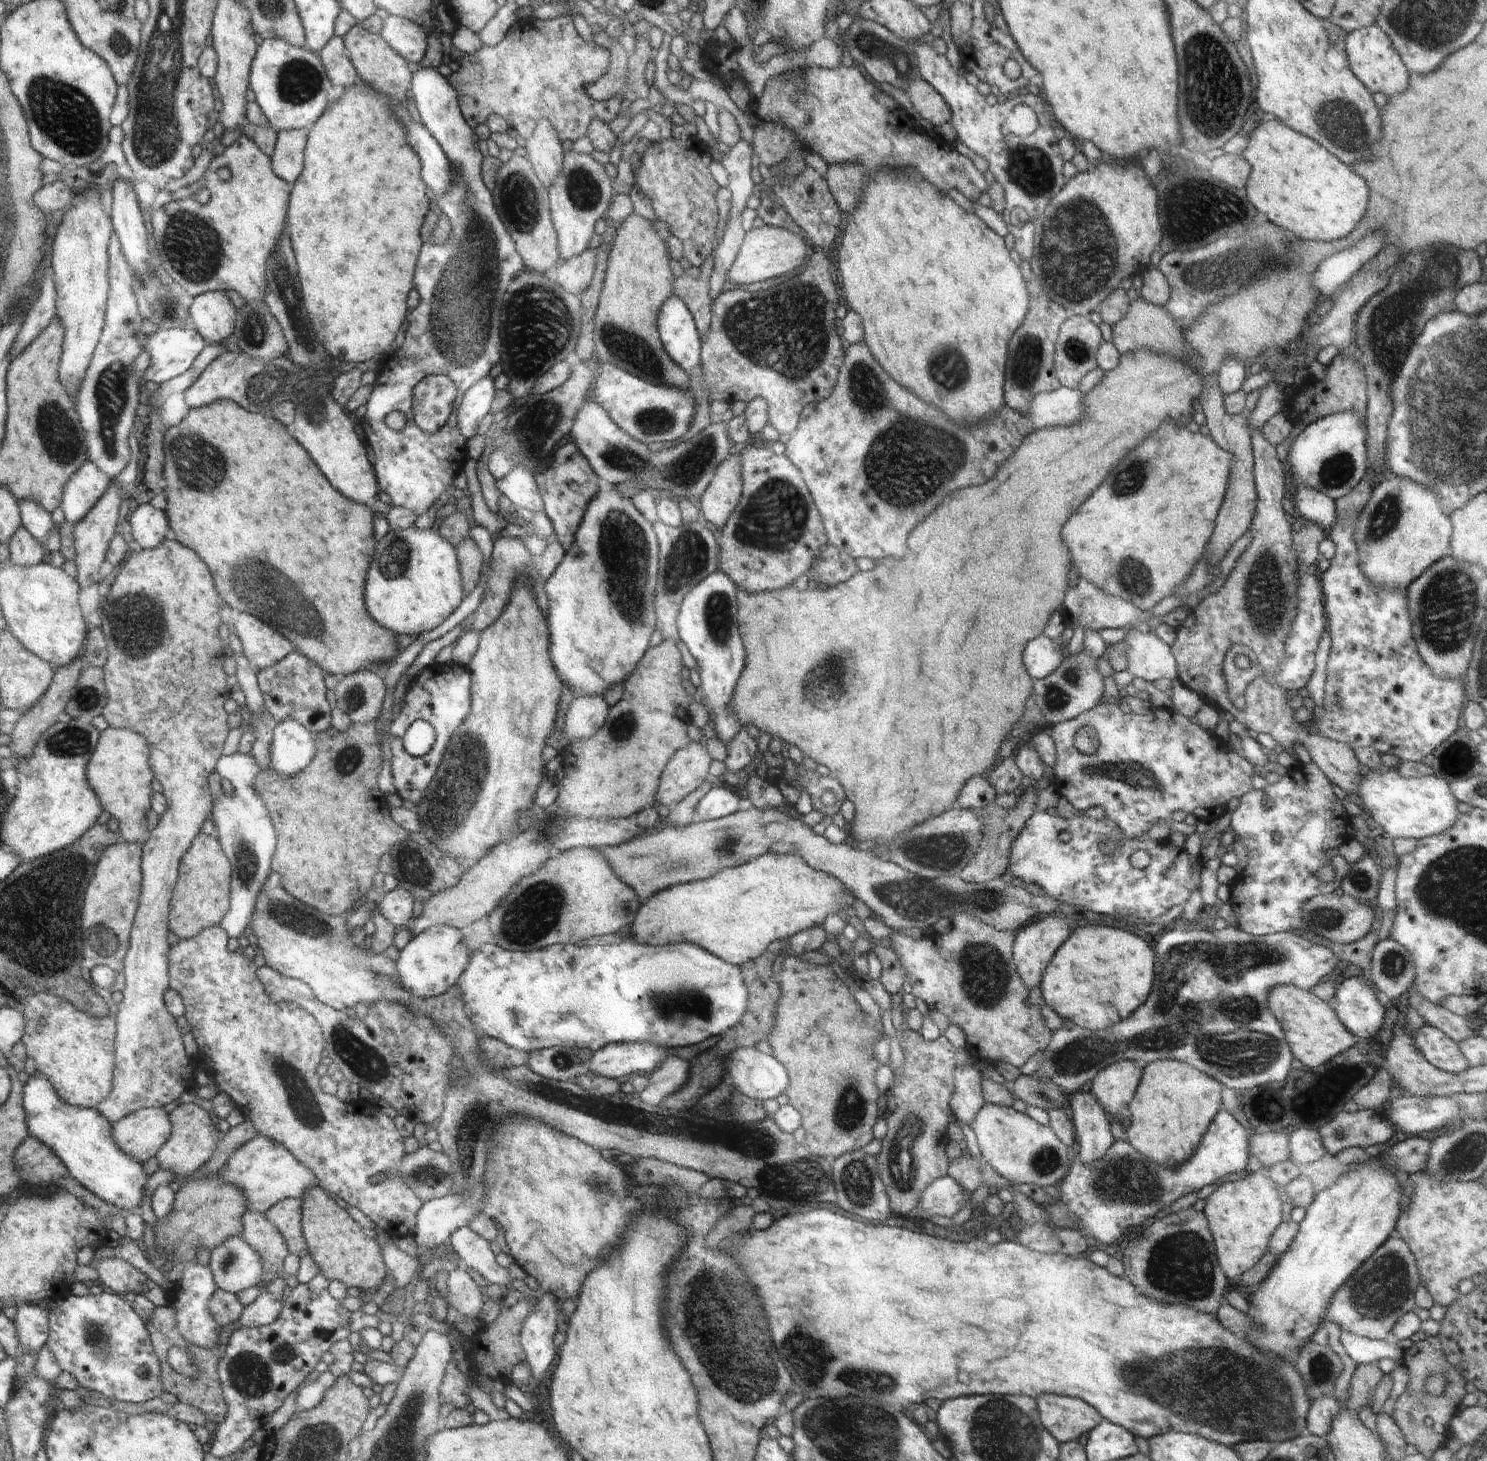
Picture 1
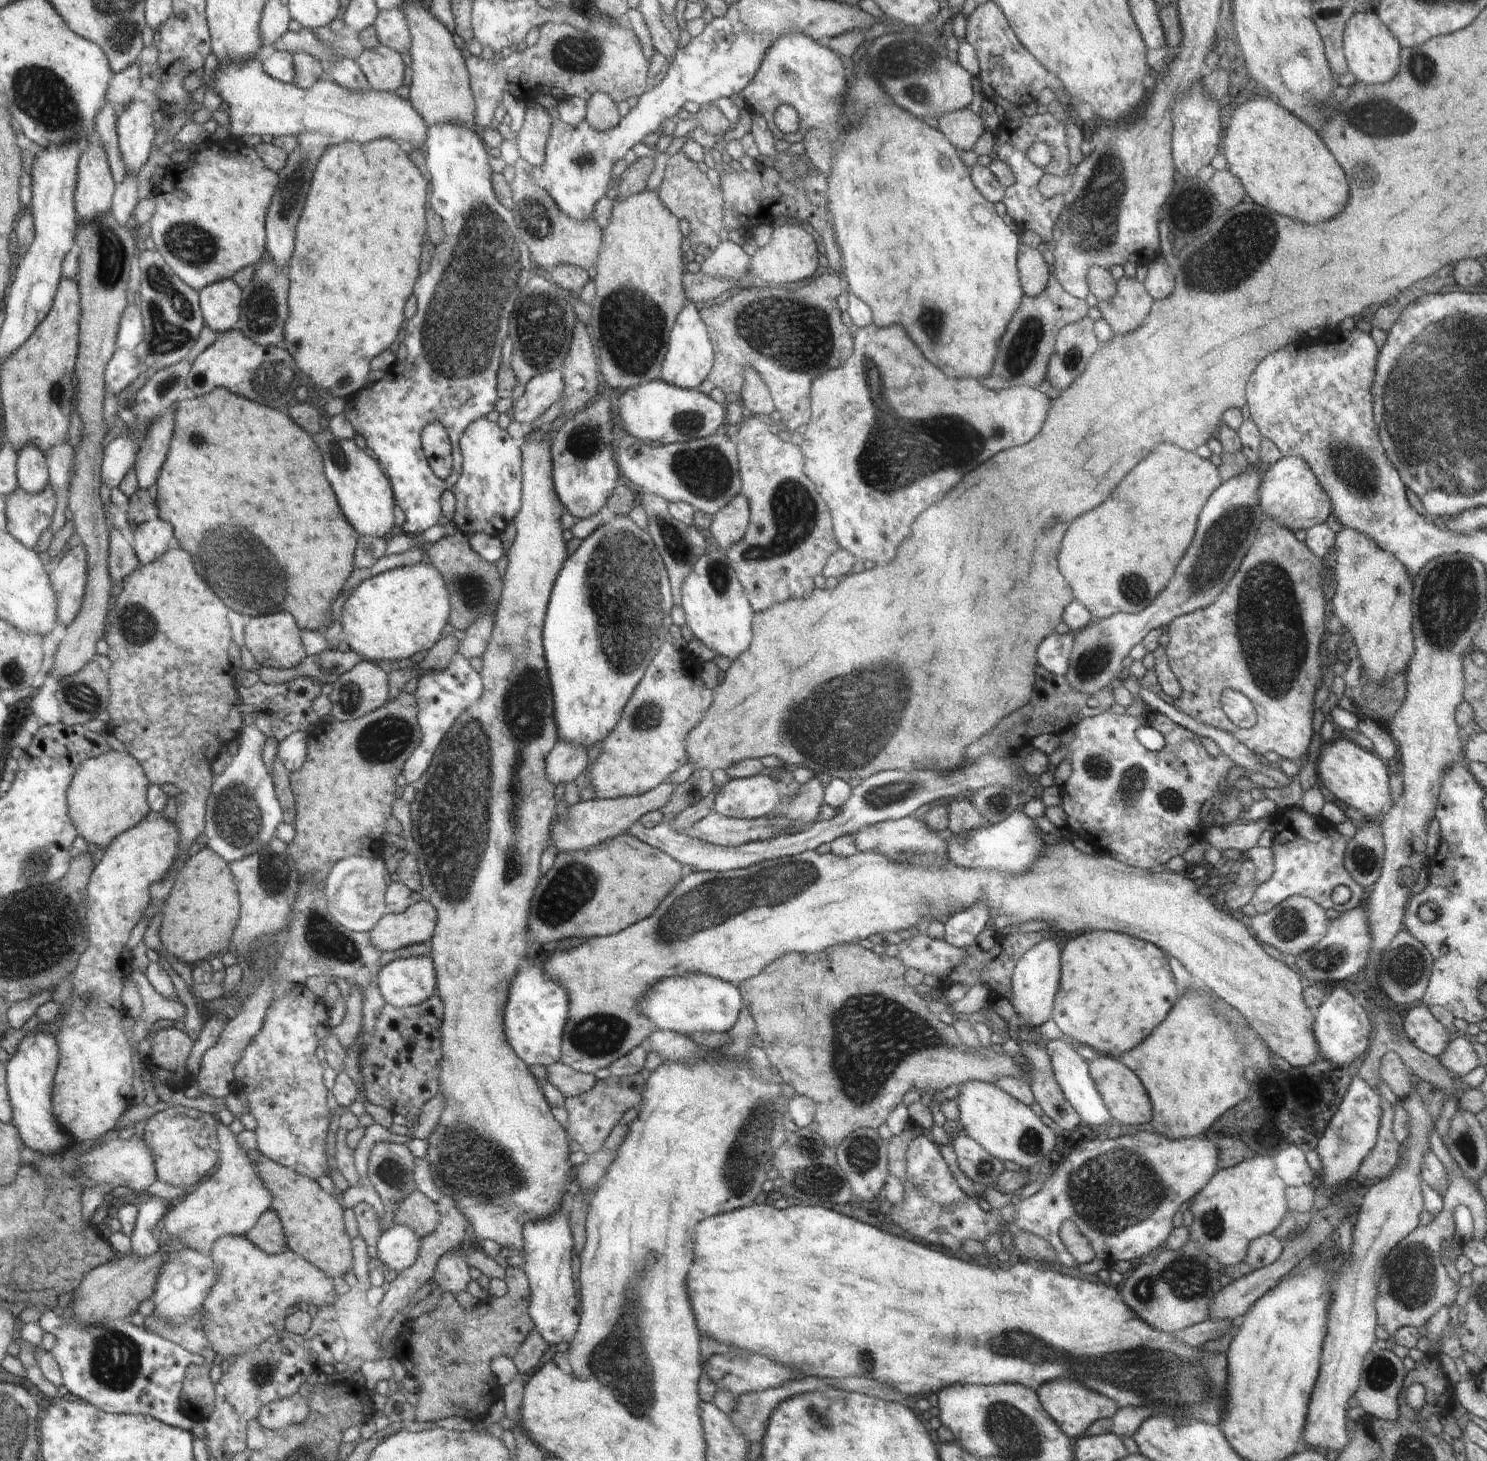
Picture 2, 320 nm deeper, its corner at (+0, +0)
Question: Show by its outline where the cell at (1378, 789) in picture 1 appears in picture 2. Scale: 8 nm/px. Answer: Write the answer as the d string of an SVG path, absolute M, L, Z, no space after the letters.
M1343 734L1335 735L1329 743L1319 743L1321 755L1317 770L1323 784L1336 798L1350 807L1364 812L1364 817L1384 813L1394 802L1389 790L1389 774L1386 764L1372 751L1348 740Z

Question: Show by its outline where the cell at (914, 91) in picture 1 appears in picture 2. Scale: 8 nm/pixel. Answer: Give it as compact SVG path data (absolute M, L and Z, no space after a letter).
M970 109L940 115L938 130L959 149L972 150L978 138L986 132L984 120Z

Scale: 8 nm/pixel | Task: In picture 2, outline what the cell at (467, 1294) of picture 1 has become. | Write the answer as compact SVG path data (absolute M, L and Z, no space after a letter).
M458 1249L445 1252L437 1262L433 1280L436 1286L448 1291L453 1296L466 1290L470 1280L470 1266Z

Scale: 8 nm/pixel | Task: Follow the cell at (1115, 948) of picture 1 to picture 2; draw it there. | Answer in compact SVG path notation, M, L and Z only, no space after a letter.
M1100 930L1084 932L1062 945L1061 980L1053 1010L1054 1022L1068 1038L1091 1046L1101 1055L1119 1058L1136 1048L1168 1016L1179 997L1169 956L1152 943L1116 931Z

